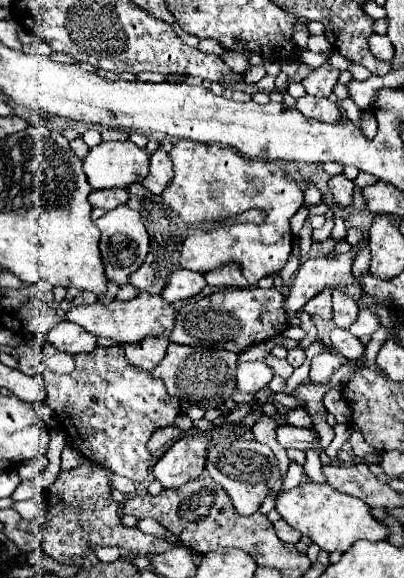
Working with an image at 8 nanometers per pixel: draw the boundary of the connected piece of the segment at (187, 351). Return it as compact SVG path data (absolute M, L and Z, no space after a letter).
M170 344L164 360L152 370L152 376L164 380L170 396L188 400L190 404L210 410L210 408L220 408L224 400L228 400L234 394L236 362L238 362L238 354L228 352L228 350Z

